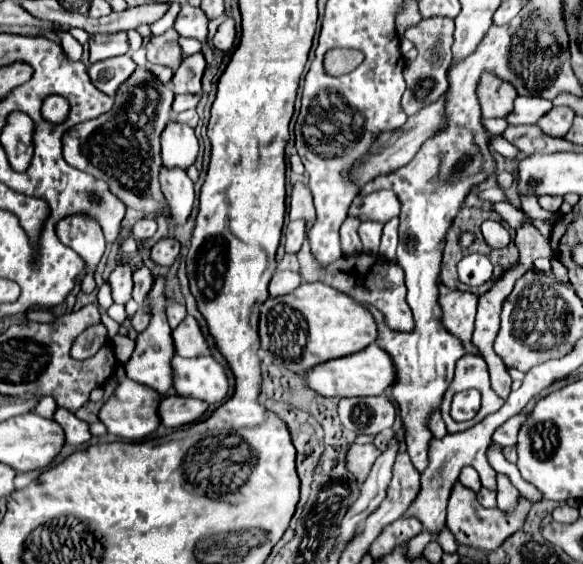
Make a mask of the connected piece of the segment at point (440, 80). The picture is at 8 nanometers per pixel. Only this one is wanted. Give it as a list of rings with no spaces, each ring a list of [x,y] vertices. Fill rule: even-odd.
[[[428,17],[420,21],[416,27],[410,27],[404,37],[414,43],[418,49],[418,57],[410,61],[410,65],[404,67],[404,79],[406,79],[406,91],[402,95],[402,107],[406,115],[414,115],[428,103],[434,103],[446,89],[448,89],[448,77],[446,69],[452,59],[452,33],[454,33],[454,19],[450,17]]]

